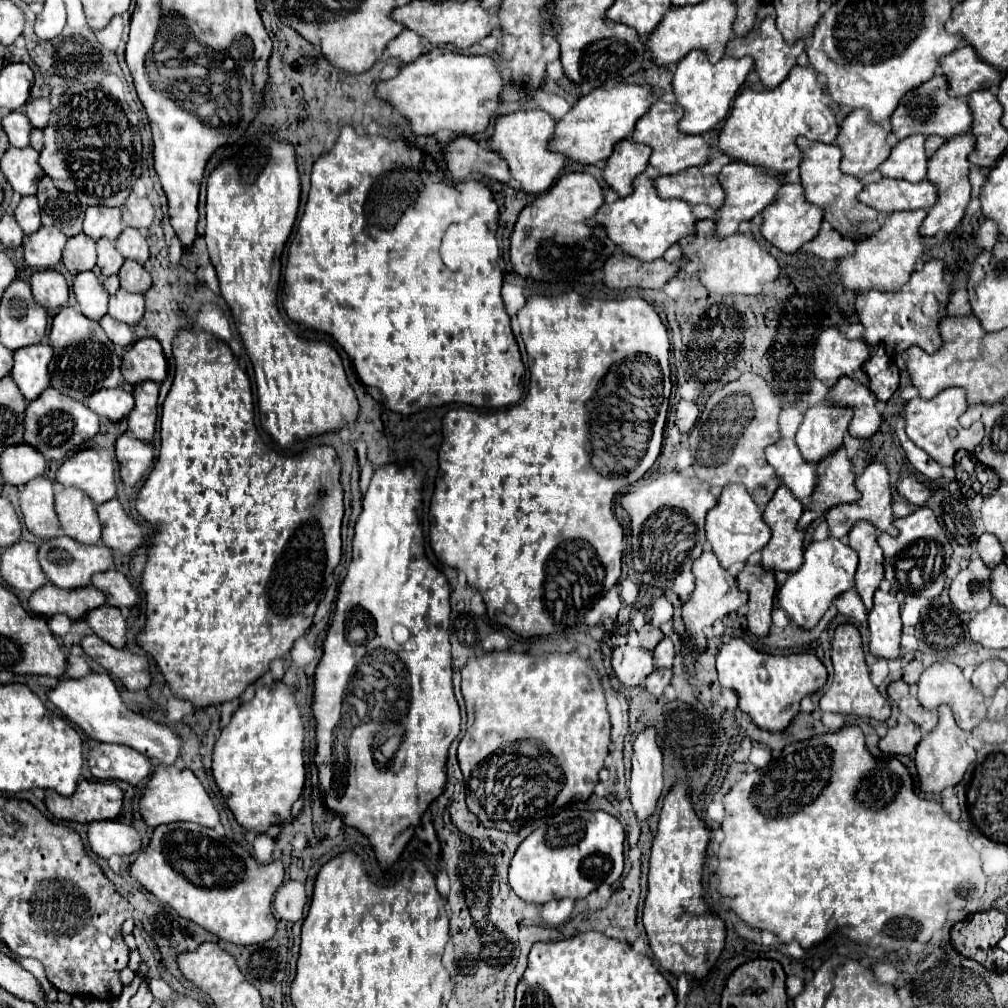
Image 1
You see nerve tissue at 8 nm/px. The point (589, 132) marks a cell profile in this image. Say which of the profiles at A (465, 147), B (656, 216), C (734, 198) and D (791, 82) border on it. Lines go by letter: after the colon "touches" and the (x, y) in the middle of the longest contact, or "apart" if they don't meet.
A: apart
B: apart
C: apart
D: apart

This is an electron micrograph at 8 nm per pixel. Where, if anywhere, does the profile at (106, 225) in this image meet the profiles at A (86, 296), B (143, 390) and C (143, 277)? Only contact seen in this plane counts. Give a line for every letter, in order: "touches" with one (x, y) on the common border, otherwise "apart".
A: apart
B: apart
C: apart

